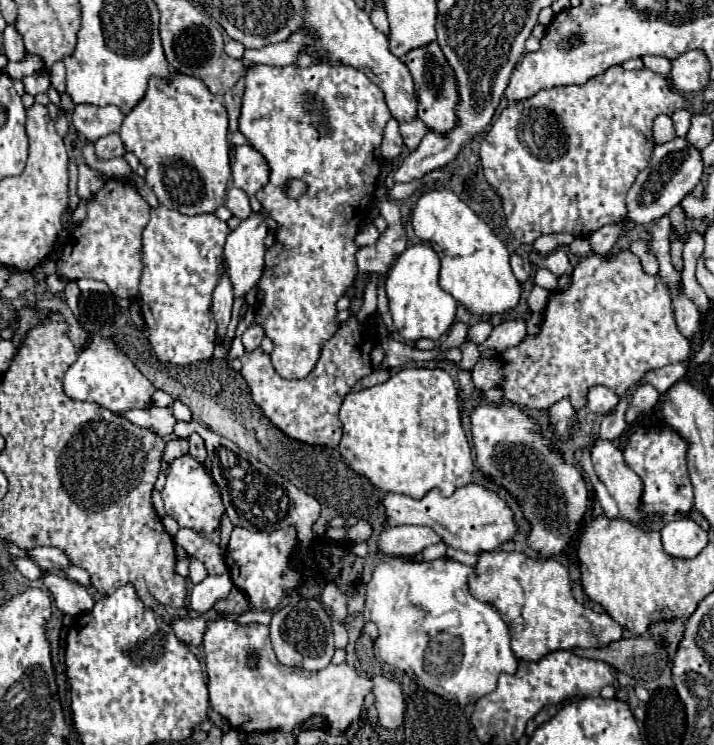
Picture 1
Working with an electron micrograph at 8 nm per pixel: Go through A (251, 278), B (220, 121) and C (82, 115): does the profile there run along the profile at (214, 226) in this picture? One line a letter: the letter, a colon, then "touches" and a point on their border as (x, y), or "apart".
A: touches (224, 245)
B: touches (184, 213)
C: apart

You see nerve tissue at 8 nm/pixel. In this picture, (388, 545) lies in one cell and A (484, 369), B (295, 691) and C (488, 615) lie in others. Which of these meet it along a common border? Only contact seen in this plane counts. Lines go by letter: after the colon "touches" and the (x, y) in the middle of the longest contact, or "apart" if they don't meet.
A: apart
B: apart
C: touches (397, 556)

